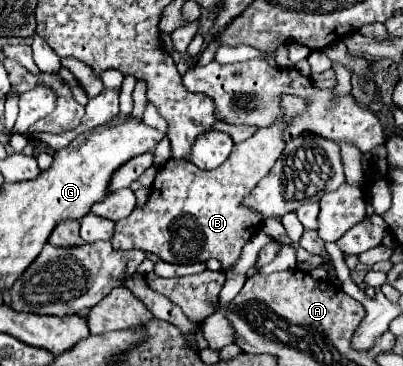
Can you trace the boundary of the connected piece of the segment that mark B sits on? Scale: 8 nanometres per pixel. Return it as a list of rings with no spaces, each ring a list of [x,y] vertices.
[[[282,120],[272,128],[258,130],[252,138],[234,144],[228,160],[214,170],[200,170],[188,160],[168,160],[156,174],[150,198],[144,208],[116,222],[112,238],[114,248],[142,248],[170,264],[196,264],[216,258],[222,264],[226,281],[219,294],[220,310],[204,320],[202,330],[208,342],[222,342],[222,348],[234,342],[234,330],[226,320],[224,306],[243,288],[247,277],[232,272],[242,246],[252,238],[262,218],[240,206],[242,198],[262,180],[284,150]]]

